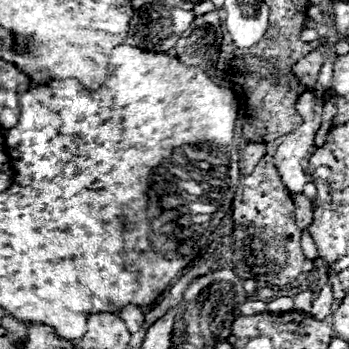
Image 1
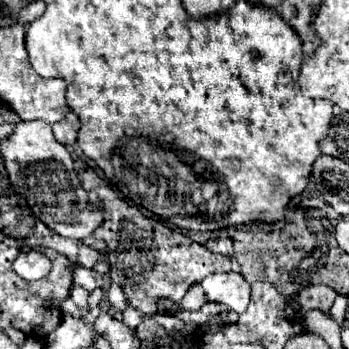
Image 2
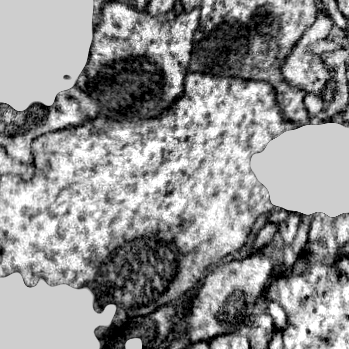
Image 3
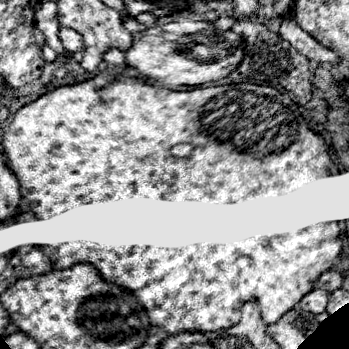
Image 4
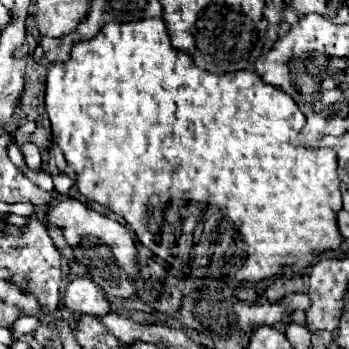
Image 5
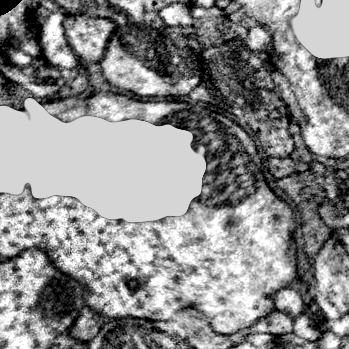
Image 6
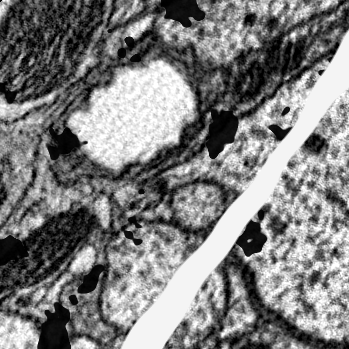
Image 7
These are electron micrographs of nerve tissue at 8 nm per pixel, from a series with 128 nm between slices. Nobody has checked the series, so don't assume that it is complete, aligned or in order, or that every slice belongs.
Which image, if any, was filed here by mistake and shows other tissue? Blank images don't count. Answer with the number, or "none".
7

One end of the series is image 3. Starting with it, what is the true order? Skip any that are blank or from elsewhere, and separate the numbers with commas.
3, 5, 4, 6, 1, 2

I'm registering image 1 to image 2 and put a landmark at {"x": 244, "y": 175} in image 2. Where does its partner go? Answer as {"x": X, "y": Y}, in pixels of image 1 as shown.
{"x": 167, "y": 138}

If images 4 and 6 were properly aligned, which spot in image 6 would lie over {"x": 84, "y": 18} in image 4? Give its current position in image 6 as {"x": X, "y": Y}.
{"x": 88, "y": 33}

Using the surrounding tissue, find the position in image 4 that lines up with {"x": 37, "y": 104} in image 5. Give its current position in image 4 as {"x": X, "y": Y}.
{"x": 50, "y": 81}

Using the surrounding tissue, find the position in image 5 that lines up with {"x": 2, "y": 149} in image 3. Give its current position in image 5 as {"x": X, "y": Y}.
{"x": 336, "y": 128}

